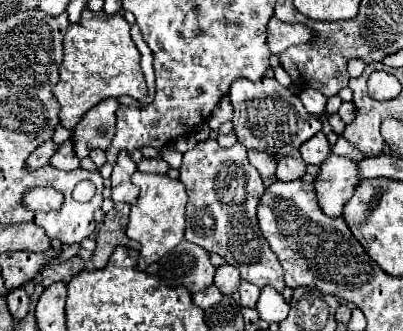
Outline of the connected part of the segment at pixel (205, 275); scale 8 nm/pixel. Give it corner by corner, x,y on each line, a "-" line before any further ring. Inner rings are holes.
182,241
158,263
158,277
170,287
182,285
190,293
198,293
214,283
216,267
210,263
210,255
190,241

